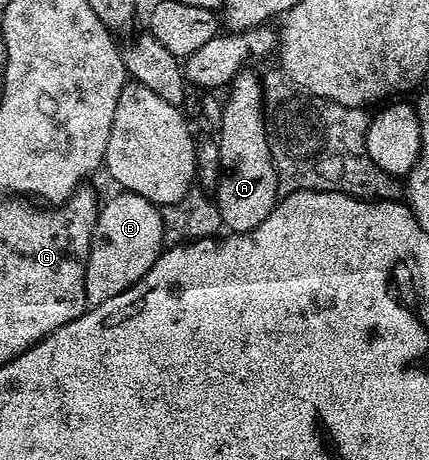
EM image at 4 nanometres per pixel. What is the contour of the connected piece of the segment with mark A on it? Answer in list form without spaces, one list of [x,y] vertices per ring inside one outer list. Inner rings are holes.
[[[252,69],[239,71],[232,78],[227,88],[228,100],[223,100],[222,121],[218,125],[220,131],[220,184],[216,187],[216,207],[220,210],[220,219],[232,233],[253,231],[270,217],[278,202],[280,183],[276,180],[276,166],[270,153],[268,143],[268,126],[264,124],[264,84],[261,76],[255,75]]]

